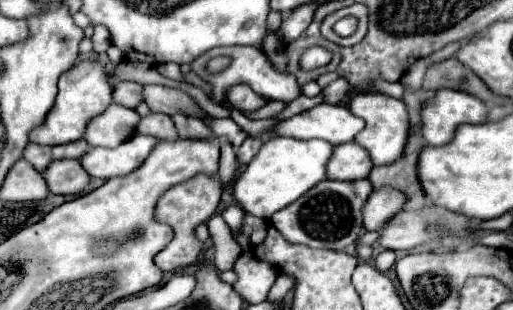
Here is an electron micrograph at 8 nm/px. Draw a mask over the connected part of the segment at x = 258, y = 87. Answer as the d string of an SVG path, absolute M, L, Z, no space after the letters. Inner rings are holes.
M230 46L230 48L214 48L210 52L206 52L202 56L202 60L198 58L196 62L192 62L192 70L196 74L200 74L204 80L210 80L210 84L214 84L214 102L220 104L226 100L226 88L234 86L234 84L248 84L256 94L264 96L266 100L282 100L282 102L292 102L294 98L300 96L300 88L296 84L296 76L294 74L282 74L278 70L274 70L270 58L260 52L258 48L252 48L252 46ZM216 56L228 56L230 58L230 64L228 68L216 72L216 74L210 74L208 68L206 68L206 62L210 62L212 58Z

